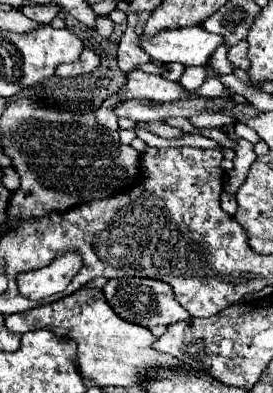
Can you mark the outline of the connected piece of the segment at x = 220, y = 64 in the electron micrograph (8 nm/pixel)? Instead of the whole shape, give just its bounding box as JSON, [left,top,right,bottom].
[210,46,234,74]

